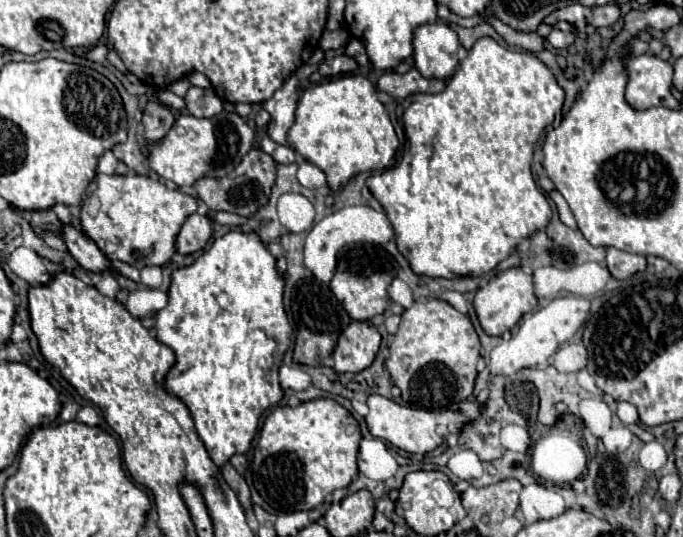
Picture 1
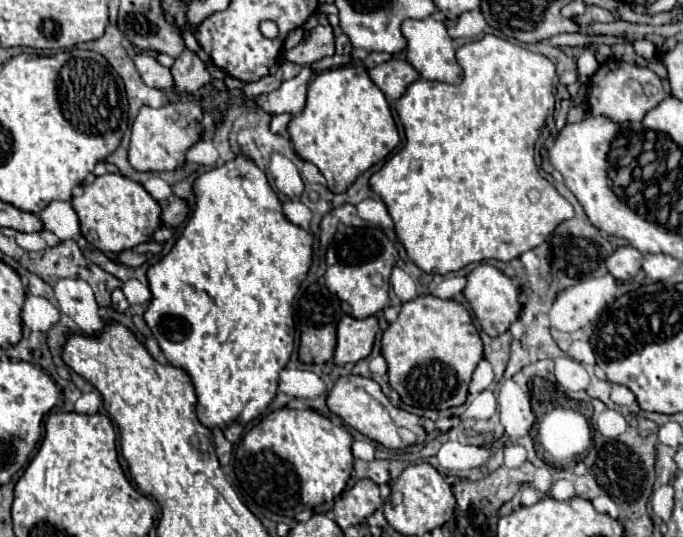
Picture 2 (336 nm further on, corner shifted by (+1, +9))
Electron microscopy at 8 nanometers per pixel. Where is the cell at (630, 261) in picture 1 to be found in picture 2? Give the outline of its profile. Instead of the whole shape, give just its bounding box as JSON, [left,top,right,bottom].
[606,245,644,281]

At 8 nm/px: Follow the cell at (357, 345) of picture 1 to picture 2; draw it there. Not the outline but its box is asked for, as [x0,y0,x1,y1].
[334,315,378,365]

